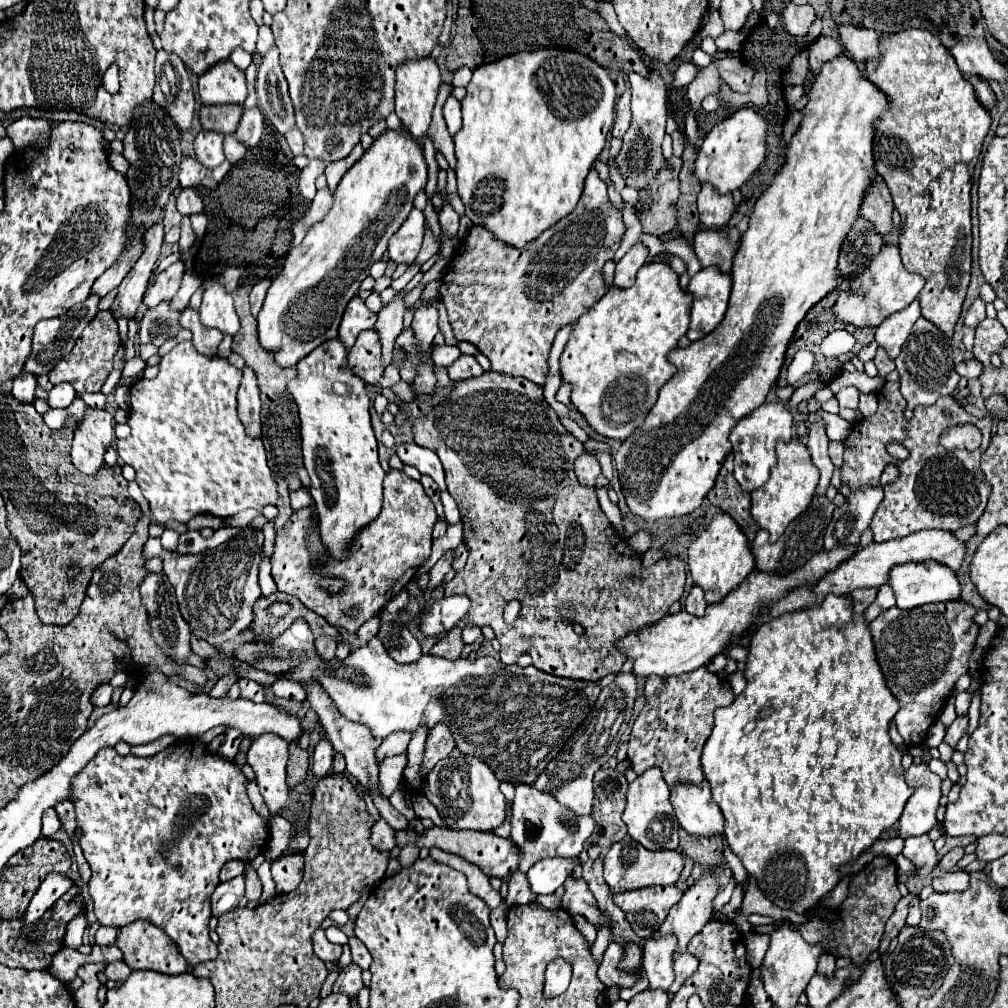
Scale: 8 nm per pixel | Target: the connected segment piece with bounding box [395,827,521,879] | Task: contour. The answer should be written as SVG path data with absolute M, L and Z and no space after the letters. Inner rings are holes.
M431 827L431 829L425 829L423 833L417 833L413 829L403 829L395 833L395 841L397 841L397 847L405 847L405 845L417 845L417 847L427 847L427 849L439 847L447 853L455 853L479 865L489 877L493 875L501 879L515 873L519 867L519 859L521 859L521 853L511 839L503 839L503 837L497 837L495 833L483 833L483 831L457 831L457 829L447 829L447 827Z

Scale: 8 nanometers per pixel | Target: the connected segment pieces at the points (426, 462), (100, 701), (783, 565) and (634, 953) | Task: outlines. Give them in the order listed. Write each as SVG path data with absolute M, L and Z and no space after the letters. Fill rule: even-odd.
M401 443L397 447L397 455L405 465L411 465L411 467L419 469L421 475L429 475L439 485L441 491L447 489L445 471L441 467L439 457L431 449L425 449L425 447L417 445L417 443Z
M107 683L107 685L99 685L97 689L95 689L95 693L91 695L91 703L95 705L95 707L105 707L105 705L109 705L109 701L111 701L111 693L113 693L113 687Z
M813 497L811 505L807 507L805 513L801 513L787 529L791 529L791 533L783 533L777 543L769 543L767 531L757 531L753 545L751 545L751 553L755 555L755 563L757 563L757 571L763 573L771 573L771 575L789 575L791 571L801 569L813 555L817 555L823 549L823 535L825 535L825 527L831 523L833 519L833 501L829 501L827 497Z
M625 945L625 959L621 961L621 969L633 971L641 965L641 949L637 945Z

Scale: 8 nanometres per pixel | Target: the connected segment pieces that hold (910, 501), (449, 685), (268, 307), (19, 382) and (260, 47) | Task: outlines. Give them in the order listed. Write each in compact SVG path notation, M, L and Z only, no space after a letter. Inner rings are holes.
M885 383L885 387L877 393L879 409L875 415L865 417L857 421L849 433L849 437L843 441L845 445L845 461L841 465L841 483L847 485L851 491L863 489L863 487L877 487L879 477L887 463L895 463L901 469L901 477L893 485L883 485L885 499L881 501L873 521L871 531L875 535L875 541L891 541L899 537L907 537L911 533L923 531L923 529L943 529L943 531L955 531L965 525L975 523L981 513L987 507L987 499L991 493L991 487L985 479L985 475L979 469L979 459L989 447L991 441L991 417L977 419L969 415L963 407L959 407L953 397L943 397L941 401L929 407L917 405L913 409L913 419L907 421L903 417L903 411L907 407L899 383ZM951 405L951 417L945 415L947 407ZM953 423L973 423L983 433L983 443L977 451L947 451L939 445L941 431L951 427ZM891 441L901 443L907 447L909 457L907 459L895 459L889 455L887 445Z
M297 619L273 643L245 643L235 651L235 657L297 683L301 679L317 679L339 713L369 727L377 739L387 739L397 731L415 733L419 727L433 729L437 723L443 723L449 727L461 753L481 759L495 771L499 781L513 785L535 783L537 775L573 735L573 729L589 715L601 693L597 681L565 679L533 665L503 665L497 657L447 661L423 655L413 665L399 665L385 653L377 635L359 649L353 649L345 661L321 661L305 619Z
M403 127L401 131L387 129L381 133L363 157L343 175L337 187L337 199L323 221L315 223L299 247L293 247L285 259L283 271L271 283L265 303L257 315L259 321L259 343L271 351L281 367L295 367L321 343L337 337L341 315L347 303L357 295L361 281L369 275L369 267L383 257L387 251L389 237L403 225L413 199L427 183L427 163L423 157L421 143Z
M23 373L13 379L13 397L21 403L33 403L37 389L37 377L31 373Z
M263 25L263 27L259 27L259 39L257 39L257 53L259 55L265 55L271 47L275 45L275 35L273 35L273 31L271 31L271 27L267 27L267 25Z

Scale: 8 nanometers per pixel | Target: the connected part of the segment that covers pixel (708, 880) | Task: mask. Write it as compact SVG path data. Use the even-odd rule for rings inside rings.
M707 875L699 881L695 881L693 887L689 887L681 901L669 911L663 927L653 935L655 939L665 937L665 935L675 935L677 937L677 947L673 953L673 959L677 959L683 951L687 951L689 941L693 935L697 935L705 923L711 921L713 917L713 899L717 895L719 881L715 875Z

